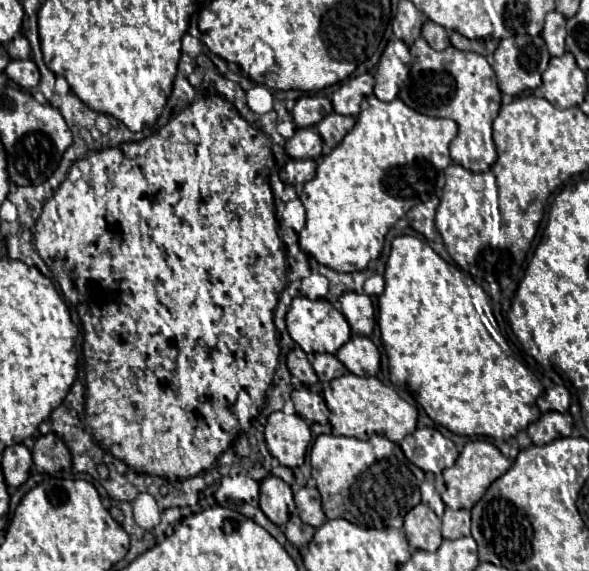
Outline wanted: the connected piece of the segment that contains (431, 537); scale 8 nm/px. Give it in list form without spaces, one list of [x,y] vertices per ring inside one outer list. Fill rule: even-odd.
[[[418,504],[404,516],[404,532],[414,550],[434,552],[444,540],[440,534],[440,518],[426,504]]]

